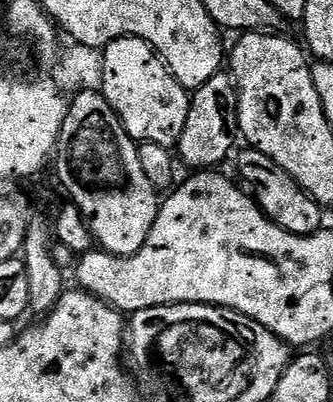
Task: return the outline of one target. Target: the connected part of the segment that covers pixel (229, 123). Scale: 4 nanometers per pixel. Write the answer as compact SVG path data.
M219 73L216 77L212 77L212 81L208 81L204 86L193 92L188 109L188 121L184 121L184 133L180 133L180 141L176 148L177 158L181 162L183 159L188 166L194 167L190 169L217 168L222 165L218 163L224 162L229 157L230 150L232 150L232 155L235 150L234 135L236 139L238 134L238 89L235 80L229 74Z

